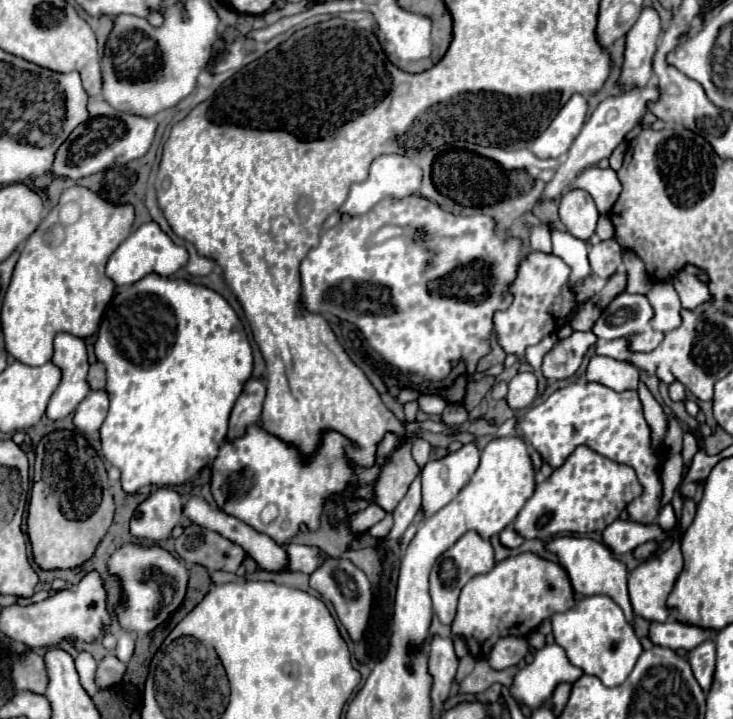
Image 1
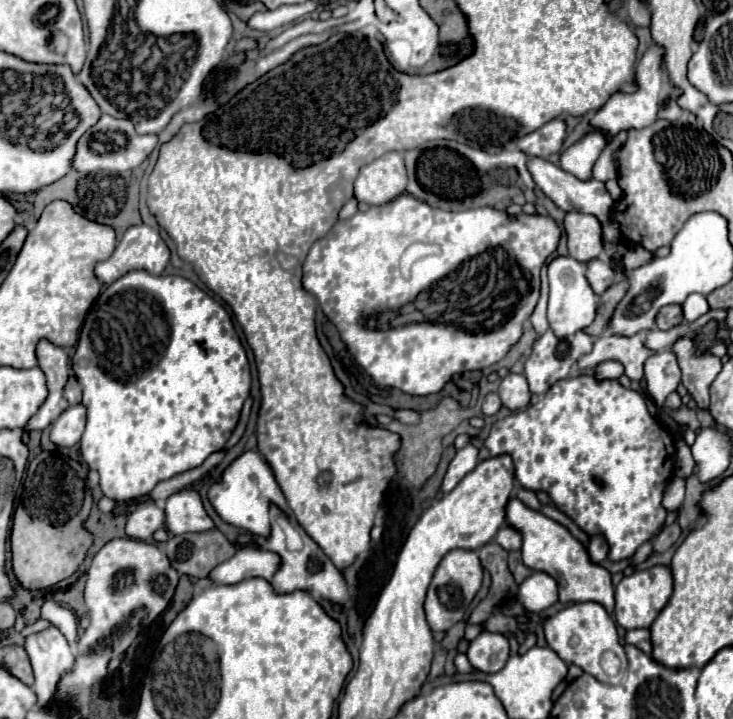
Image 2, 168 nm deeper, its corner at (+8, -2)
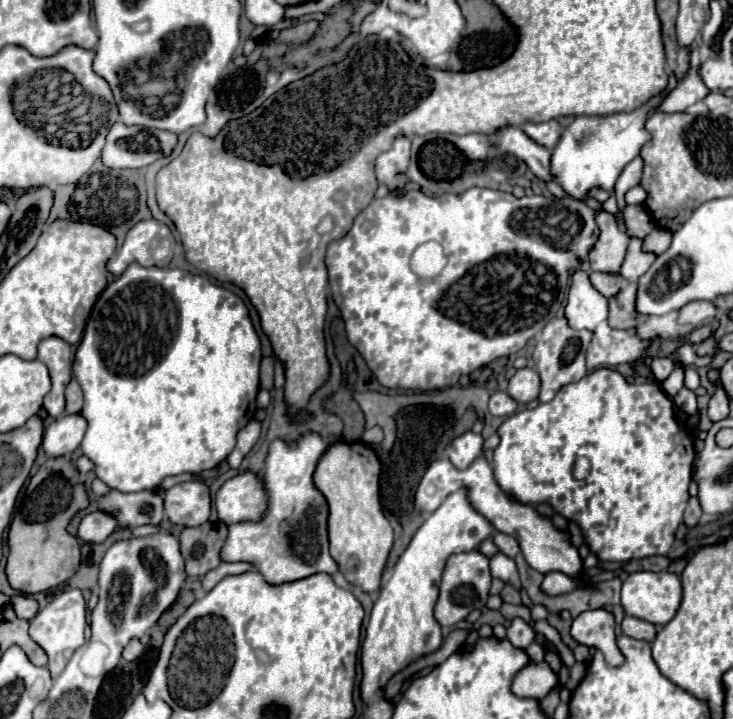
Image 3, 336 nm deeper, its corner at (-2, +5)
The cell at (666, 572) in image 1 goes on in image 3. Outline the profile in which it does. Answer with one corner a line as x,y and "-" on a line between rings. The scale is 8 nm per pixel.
668,570
662,572
634,572
624,580
622,586
622,606
626,616
636,616
640,620
646,620
650,624
668,624
668,620
672,620
672,616
676,614
676,608
680,606
680,592
682,592
682,584
680,584
680,576

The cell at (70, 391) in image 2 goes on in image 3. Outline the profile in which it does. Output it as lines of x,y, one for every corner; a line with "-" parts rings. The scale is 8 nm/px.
72,378
72,382
66,388
66,412
74,414
82,410
82,390
76,378

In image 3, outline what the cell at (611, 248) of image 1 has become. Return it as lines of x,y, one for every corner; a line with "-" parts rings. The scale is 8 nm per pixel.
590,272
590,280
592,280
592,286
604,294
606,298
614,296
620,288
622,288
622,276
620,274
608,274
608,272

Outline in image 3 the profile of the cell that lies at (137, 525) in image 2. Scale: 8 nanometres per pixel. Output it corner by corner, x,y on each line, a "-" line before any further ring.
110,490
100,500
100,508
114,514
120,526
142,526
142,524
160,524
164,518
164,500
156,492
138,492
124,494

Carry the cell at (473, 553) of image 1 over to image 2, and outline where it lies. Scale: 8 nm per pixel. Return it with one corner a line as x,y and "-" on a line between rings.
452,549
438,565
432,583
428,587
426,597
426,619
432,631
448,631
452,625
464,619
464,613
468,611
474,595
478,593
482,585
482,565
476,555
476,551
464,551
464,549

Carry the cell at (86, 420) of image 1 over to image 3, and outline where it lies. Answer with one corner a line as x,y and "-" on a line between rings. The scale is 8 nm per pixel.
78,412
78,414
64,414
60,420
56,418
44,434
44,442
42,448
48,456
64,456
64,454
72,454
86,432
86,418

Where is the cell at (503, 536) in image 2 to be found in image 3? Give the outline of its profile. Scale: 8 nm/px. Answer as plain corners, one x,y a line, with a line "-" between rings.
496,532
496,534
494,534
494,542
496,542
496,546
500,548
500,552
506,554
506,556
510,556
510,558
514,558
514,556
520,552
518,540
512,538
512,536
508,536
508,534
504,534
504,532

